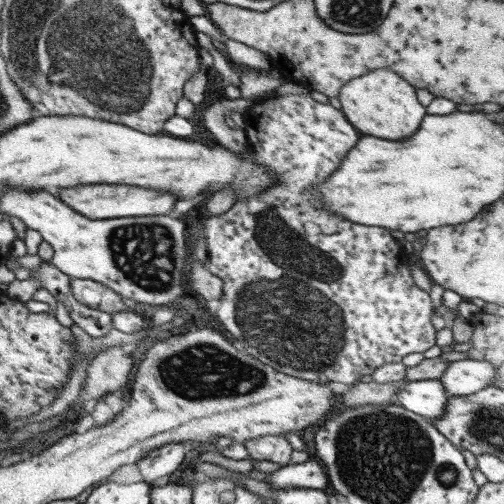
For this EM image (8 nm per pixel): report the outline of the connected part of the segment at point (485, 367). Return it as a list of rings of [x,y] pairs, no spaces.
[[[482,360],[452,361],[439,379],[450,396],[468,396],[495,384],[495,366]]]

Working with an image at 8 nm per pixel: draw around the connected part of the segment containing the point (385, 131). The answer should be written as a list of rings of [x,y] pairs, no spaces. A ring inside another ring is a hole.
[[[376,68],[364,76],[347,81],[340,89],[338,100],[341,112],[360,134],[381,140],[400,141],[412,137],[427,114],[426,107],[418,101],[416,89],[389,68]]]

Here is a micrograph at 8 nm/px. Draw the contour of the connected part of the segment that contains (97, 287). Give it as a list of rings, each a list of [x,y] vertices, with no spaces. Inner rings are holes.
[[[72,279],[70,286],[74,298],[88,308],[101,310],[108,314],[129,310],[118,293],[99,282],[88,279]]]

